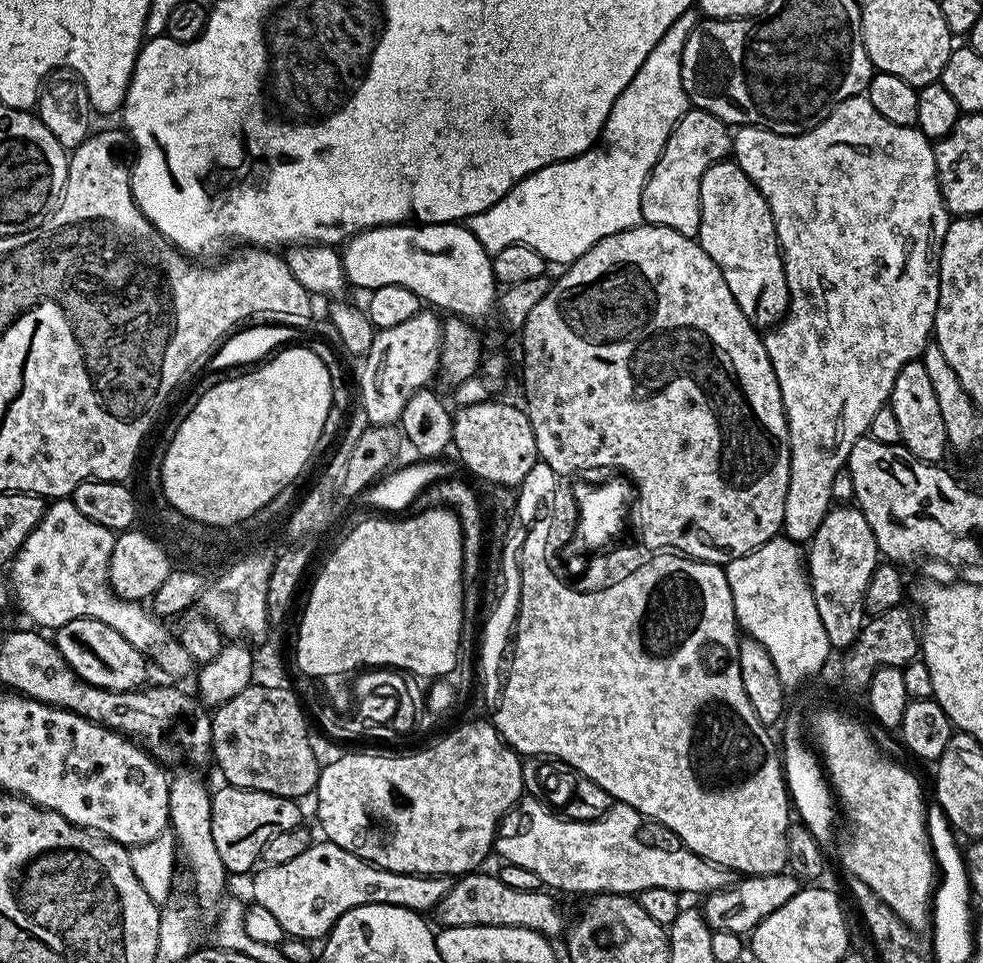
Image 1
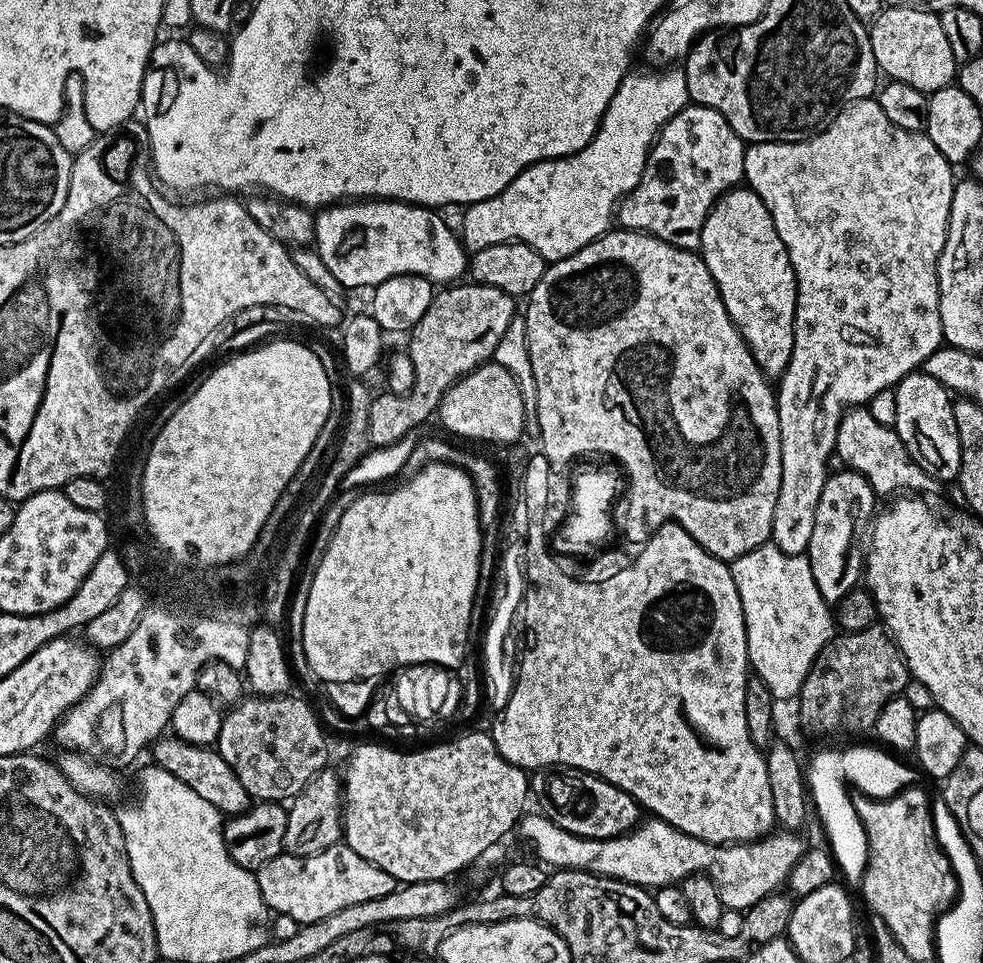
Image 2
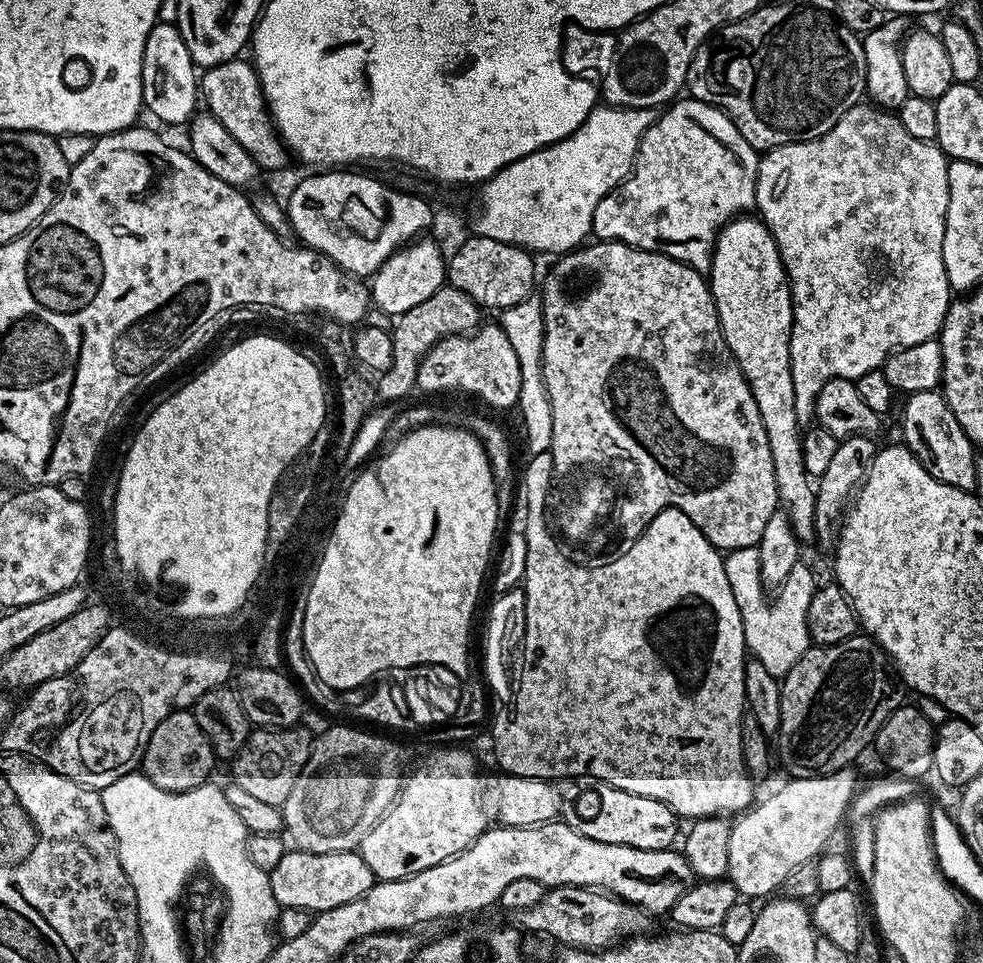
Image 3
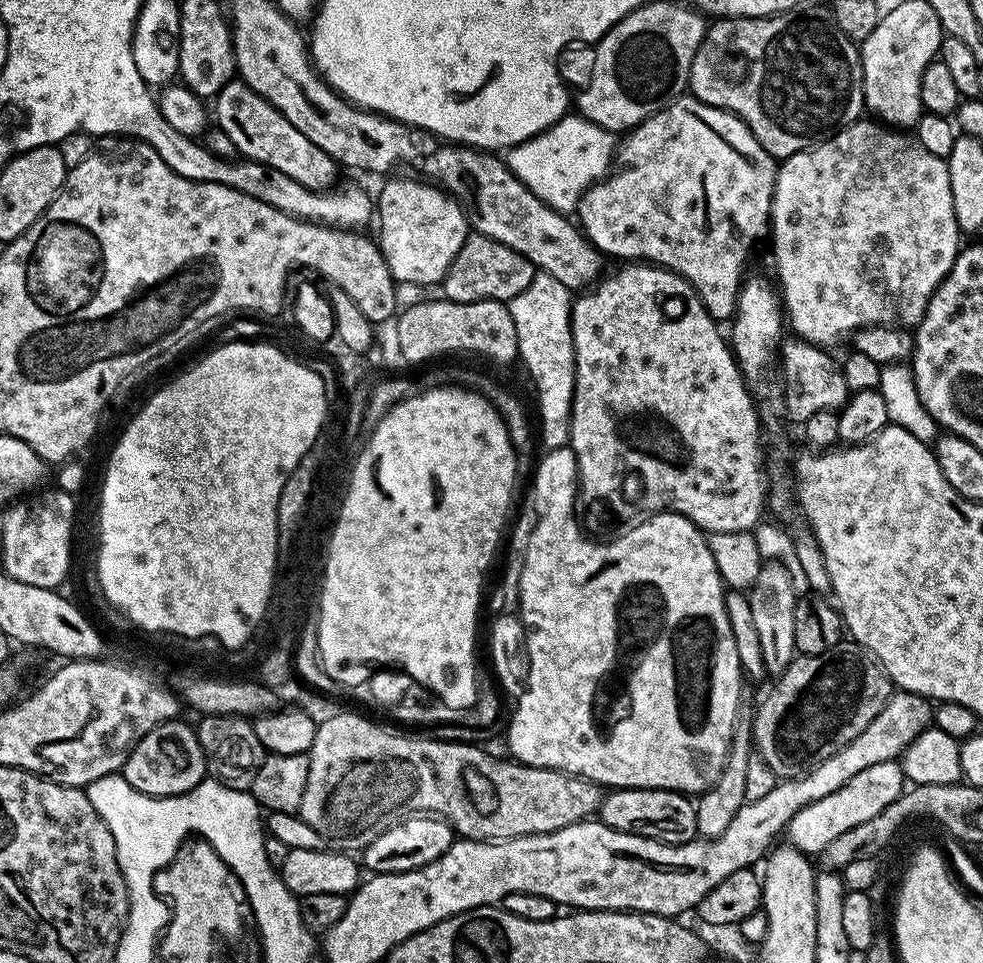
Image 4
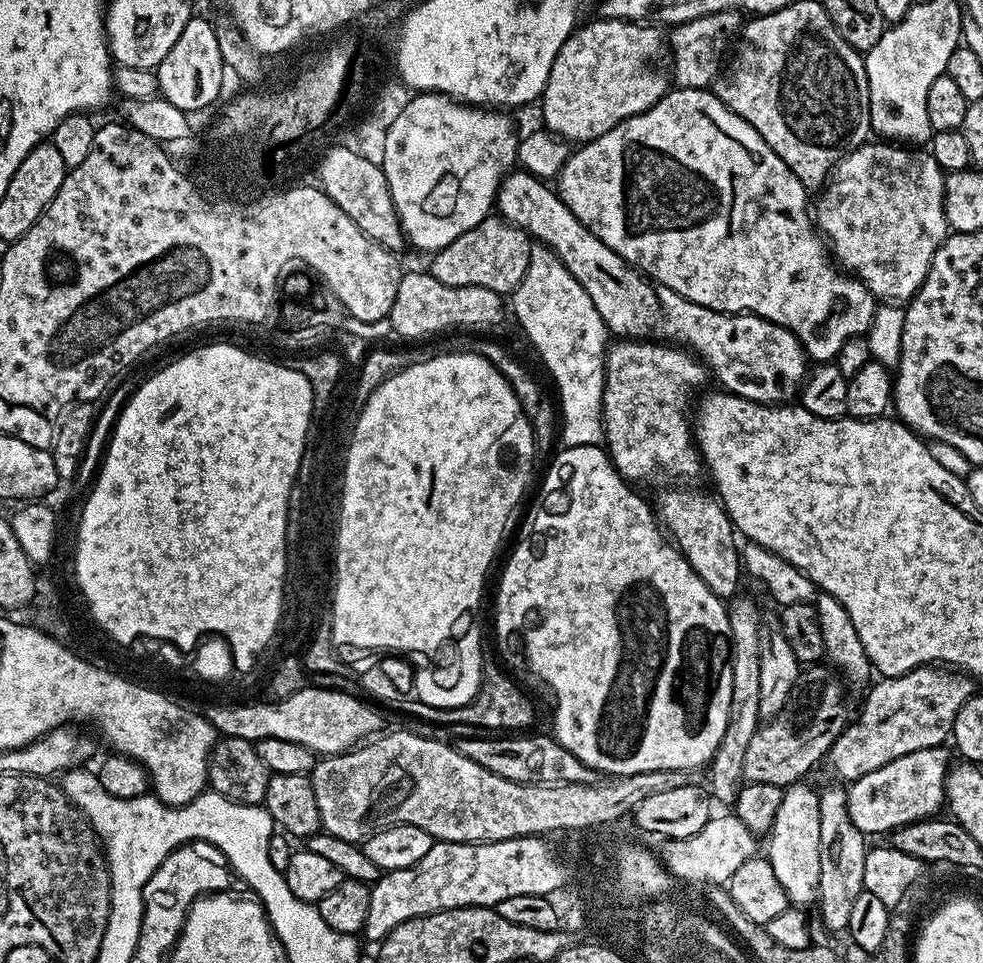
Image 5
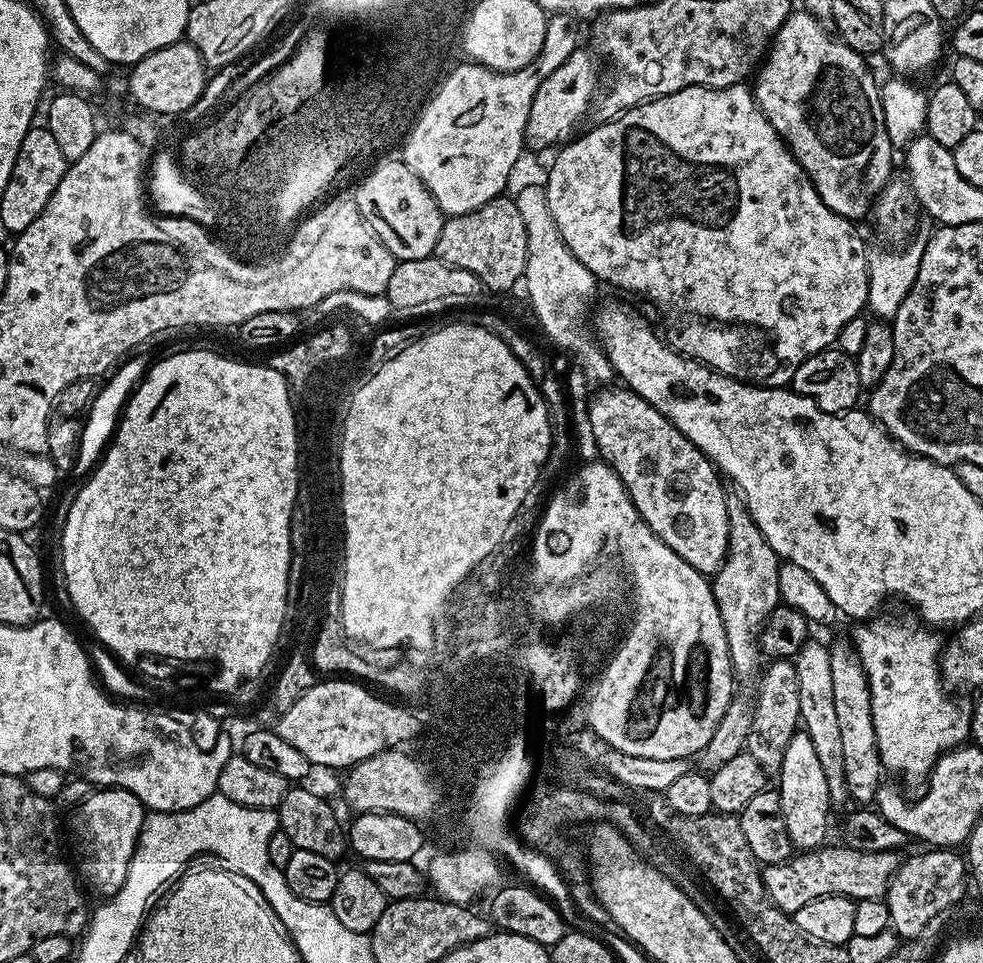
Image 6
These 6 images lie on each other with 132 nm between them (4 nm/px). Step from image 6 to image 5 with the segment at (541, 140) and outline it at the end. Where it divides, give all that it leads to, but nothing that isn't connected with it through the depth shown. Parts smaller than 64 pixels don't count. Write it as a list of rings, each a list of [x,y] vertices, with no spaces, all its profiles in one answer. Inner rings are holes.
[[[596,18],[593,24],[581,23],[566,38],[550,66],[550,78],[538,104],[544,115],[543,127],[565,142],[587,144],[606,130],[614,130],[626,113],[633,116],[650,110],[672,83],[669,37],[659,27],[603,18]],[[627,68],[628,80],[624,77]]]

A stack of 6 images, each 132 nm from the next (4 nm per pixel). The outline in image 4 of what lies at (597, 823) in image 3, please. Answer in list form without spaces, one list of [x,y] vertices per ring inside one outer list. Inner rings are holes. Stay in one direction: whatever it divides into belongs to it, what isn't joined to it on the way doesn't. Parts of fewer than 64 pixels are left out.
[[[617,788],[609,791],[600,801],[598,819],[601,824],[610,826],[610,830],[618,830],[622,834],[634,834],[647,840],[656,840],[659,844],[689,844],[698,836],[695,803],[685,793],[671,792],[665,788]]]

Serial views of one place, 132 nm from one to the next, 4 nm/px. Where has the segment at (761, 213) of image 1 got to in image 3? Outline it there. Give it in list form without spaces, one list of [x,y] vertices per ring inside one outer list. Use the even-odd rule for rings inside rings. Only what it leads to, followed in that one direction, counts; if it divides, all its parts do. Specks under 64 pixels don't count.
[[[740,216],[728,221],[716,236],[716,249],[712,252],[710,287],[712,301],[720,319],[720,329],[726,338],[726,346],[734,354],[754,402],[758,402],[758,414],[762,414],[762,426],[770,441],[770,458],[774,458],[776,499],[779,507],[788,515],[796,539],[801,542],[816,540],[816,488],[806,466],[802,466],[802,425],[798,422],[798,410],[794,410],[794,378],[790,366],[790,338],[792,337],[792,289],[784,272],[784,263],[778,246],[764,221],[751,216]]]

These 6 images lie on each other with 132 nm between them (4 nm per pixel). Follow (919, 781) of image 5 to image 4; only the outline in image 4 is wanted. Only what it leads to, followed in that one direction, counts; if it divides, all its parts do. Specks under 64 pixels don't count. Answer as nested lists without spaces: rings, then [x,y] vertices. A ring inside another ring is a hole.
[[[896,760],[878,762],[878,766],[862,770],[862,774],[854,774],[842,790],[834,790],[834,794],[826,794],[826,798],[798,810],[786,827],[786,835],[801,852],[819,854],[827,844],[834,842],[834,838],[838,838],[838,834],[846,834],[846,830],[874,818],[874,814],[882,814],[882,810],[886,810],[886,806],[890,806],[905,788],[904,769]]]

